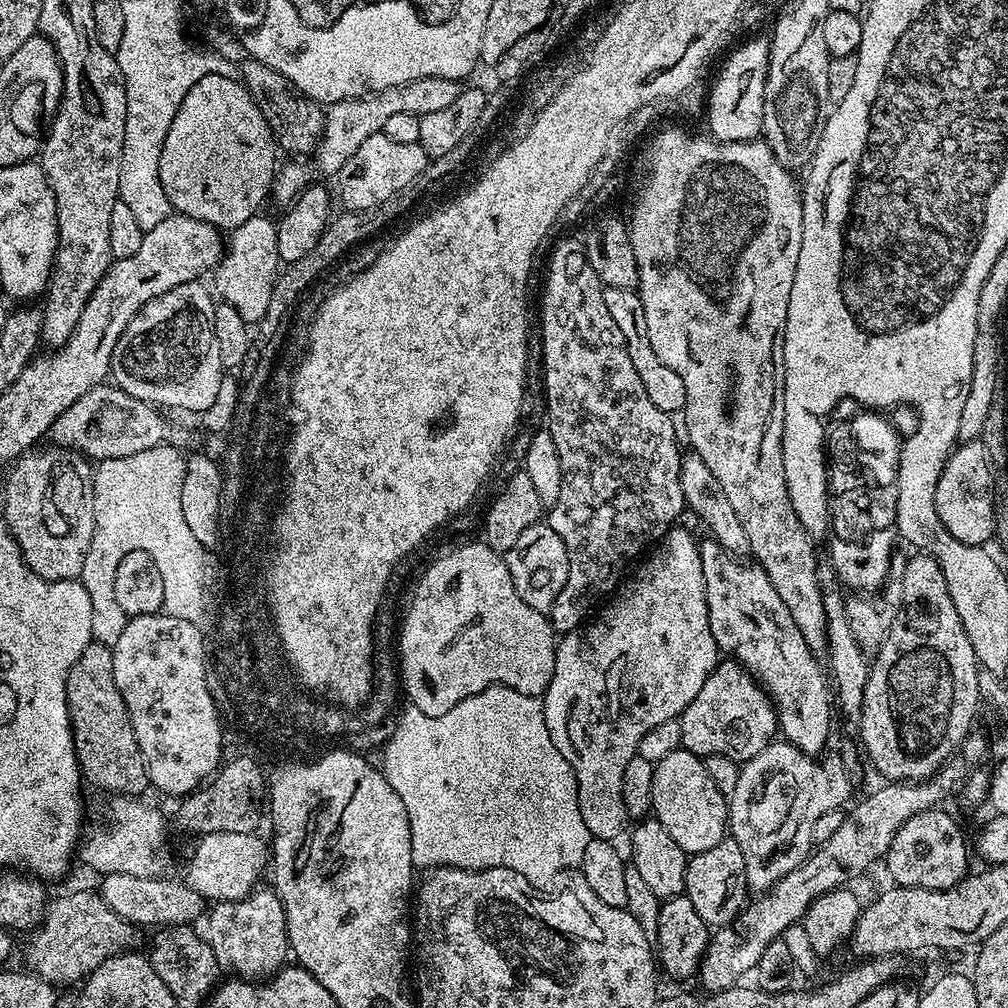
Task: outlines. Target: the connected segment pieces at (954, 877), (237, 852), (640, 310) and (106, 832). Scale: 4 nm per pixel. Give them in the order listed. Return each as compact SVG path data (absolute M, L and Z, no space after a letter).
M943 807L931 808L929 812L914 814L900 829L888 847L886 865L892 875L891 883L902 888L929 888L946 890L959 884L969 875L968 848L964 845L964 832L960 824Z
M215 832L197 839L196 849L184 868L183 883L208 902L245 900L261 883L260 875L270 868L270 844L256 832Z
M607 286L602 294L606 302L606 310L614 322L618 322L618 330L626 338L626 346L630 350L630 362L634 362L634 370L638 370L638 378L642 378L642 386L646 386L646 395L650 402L658 406L658 410L669 414L683 413L686 406L686 385L682 377L674 374L658 354L654 354L654 346L650 346L650 334L646 330L646 310L642 306L642 298L635 288L623 288L622 286Z
M114 796L107 801L108 804L108 825L105 828L96 828L92 833L83 837L78 848L78 860L88 868L93 868L99 874L110 872L121 872L122 874L134 874L135 876L159 877L160 872L168 864L168 848L164 843L168 840L168 832L164 829L164 820L156 808L151 808L140 798L131 796Z

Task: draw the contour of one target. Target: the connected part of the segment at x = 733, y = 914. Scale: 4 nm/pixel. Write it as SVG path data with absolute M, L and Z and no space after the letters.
M725 838L710 850L693 855L686 866L684 895L694 902L694 910L698 910L698 915L709 926L731 925L739 917L750 896L746 882L746 861L742 858L738 842Z

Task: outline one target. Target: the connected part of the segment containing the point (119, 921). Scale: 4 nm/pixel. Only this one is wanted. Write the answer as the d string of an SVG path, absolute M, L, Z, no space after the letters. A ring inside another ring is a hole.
M95 891L72 892L69 896L60 896L54 899L44 909L43 920L31 933L32 941L28 944L28 964L35 975L47 980L53 986L72 984L83 981L107 956L115 956L129 947L128 939L134 932L133 925L129 924L114 910L106 906L106 902Z

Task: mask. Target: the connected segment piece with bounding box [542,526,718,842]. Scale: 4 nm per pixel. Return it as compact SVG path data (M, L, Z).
M680 527L669 528L659 543L635 565L636 573L617 587L607 601L609 604L605 603L583 625L581 632L565 632L559 637L554 674L542 697L546 730L558 754L562 754L574 770L582 822L586 822L586 830L597 840L615 841L624 823L629 823L630 817L622 802L622 773L630 758L637 755L642 738L656 726L680 717L686 706L694 702L698 690L702 690L702 682L710 678L718 663L718 649L714 634L710 634L710 614L706 608L706 578L702 574L700 545L697 537Z

